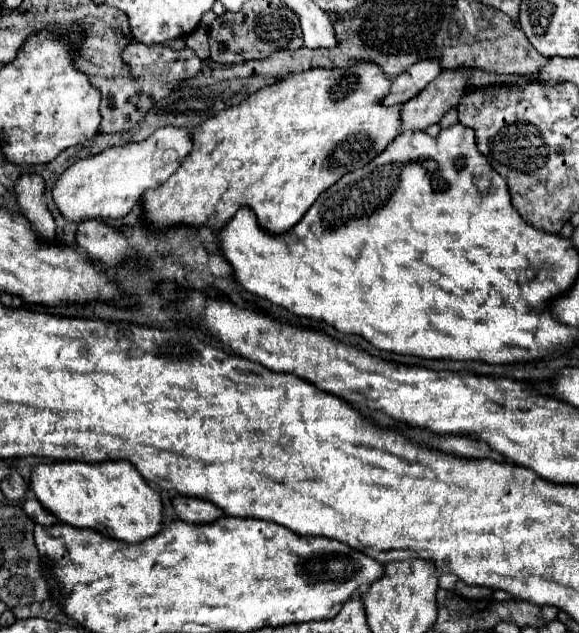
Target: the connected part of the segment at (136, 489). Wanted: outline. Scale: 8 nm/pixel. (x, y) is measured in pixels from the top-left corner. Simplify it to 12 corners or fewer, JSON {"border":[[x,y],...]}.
{"border":[[129,461],[35,465],[59,521],[117,541],[163,523]]}

